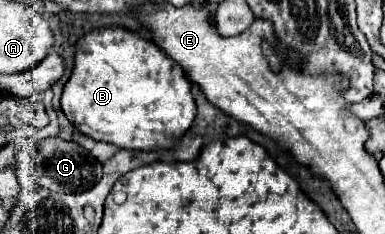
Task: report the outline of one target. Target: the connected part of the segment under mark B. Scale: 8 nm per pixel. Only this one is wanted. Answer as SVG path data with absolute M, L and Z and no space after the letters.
M107 26L91 30L77 40L75 66L63 86L61 110L81 134L93 140L109 142L125 150L155 150L173 148L175 138L181 138L187 132L195 118L195 100L191 94L191 82L187 82L183 68L153 40L123 26Z

